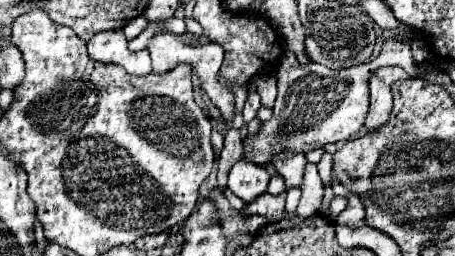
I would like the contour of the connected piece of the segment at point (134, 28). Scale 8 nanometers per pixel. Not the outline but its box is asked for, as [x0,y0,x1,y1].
[124,16,148,40]

